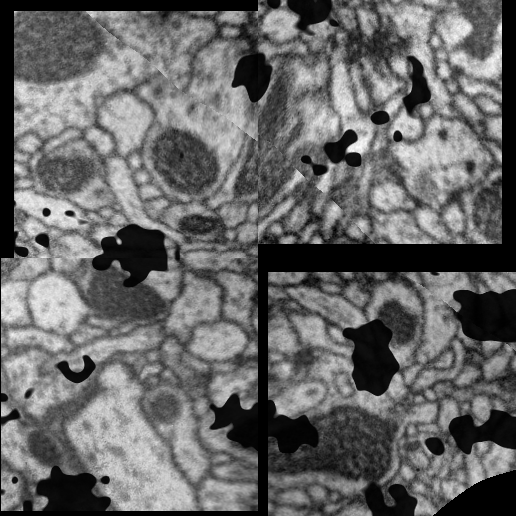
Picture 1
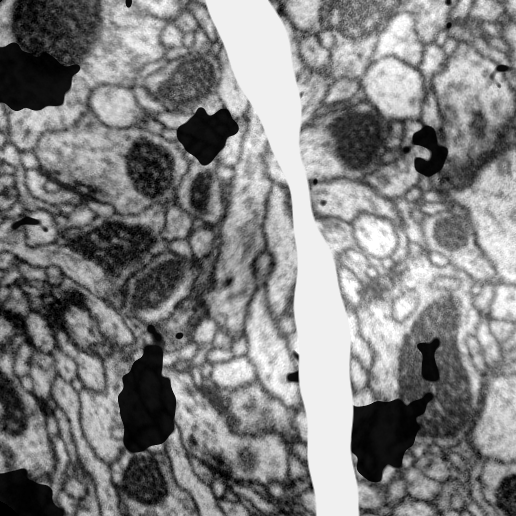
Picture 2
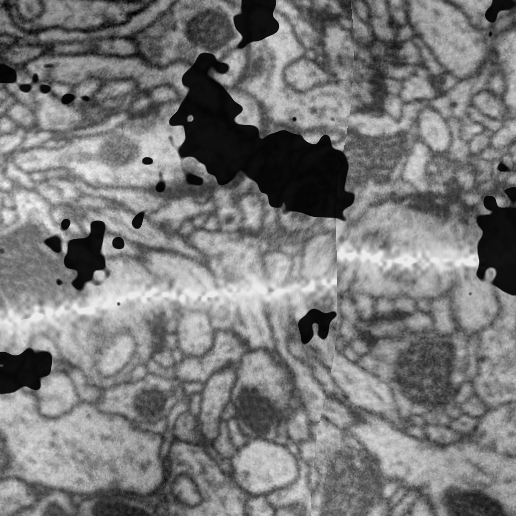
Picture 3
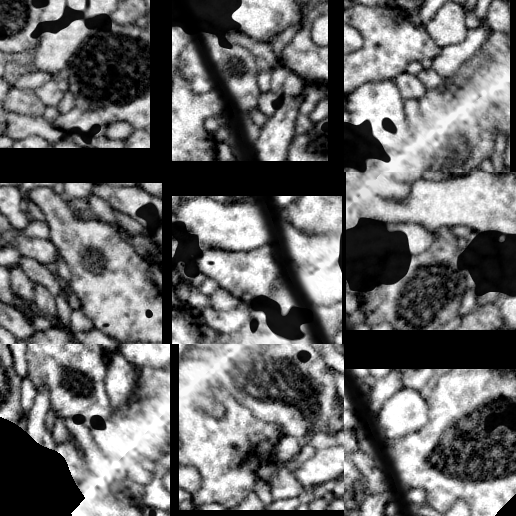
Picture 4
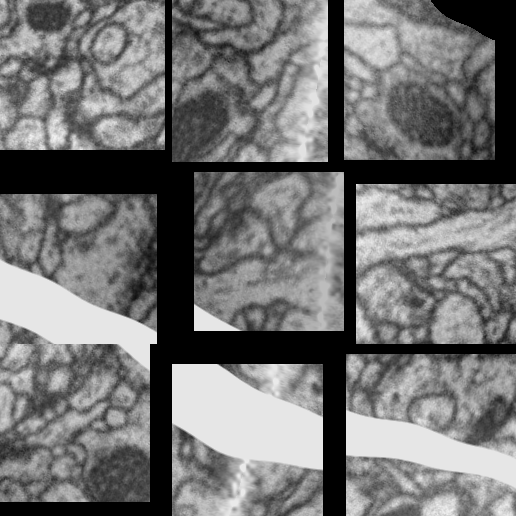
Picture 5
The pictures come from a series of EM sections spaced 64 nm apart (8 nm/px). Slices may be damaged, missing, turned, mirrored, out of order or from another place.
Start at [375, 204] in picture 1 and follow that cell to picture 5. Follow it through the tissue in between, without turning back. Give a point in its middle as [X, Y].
[86, 214]

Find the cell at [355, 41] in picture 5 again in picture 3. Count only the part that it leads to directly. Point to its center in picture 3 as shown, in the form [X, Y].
[476, 305]

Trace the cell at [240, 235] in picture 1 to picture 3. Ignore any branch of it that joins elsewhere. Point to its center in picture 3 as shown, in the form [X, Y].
[281, 270]

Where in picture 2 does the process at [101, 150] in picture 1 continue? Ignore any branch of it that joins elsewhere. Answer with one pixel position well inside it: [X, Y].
[150, 104]

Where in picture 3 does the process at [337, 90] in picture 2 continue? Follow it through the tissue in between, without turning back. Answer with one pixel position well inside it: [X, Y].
[299, 428]

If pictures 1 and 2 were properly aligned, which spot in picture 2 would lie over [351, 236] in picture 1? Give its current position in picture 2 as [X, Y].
[198, 388]

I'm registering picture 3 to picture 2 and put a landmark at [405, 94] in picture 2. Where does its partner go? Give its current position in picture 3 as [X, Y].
[257, 466]

